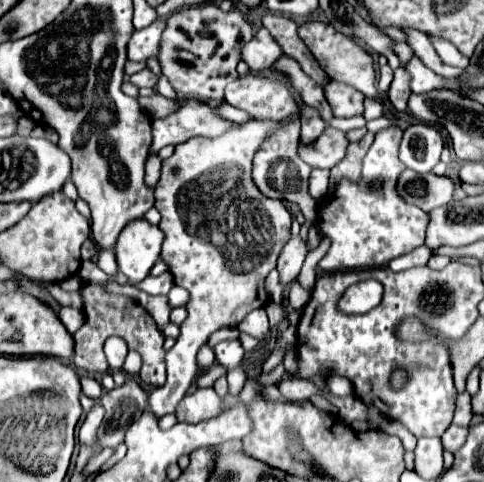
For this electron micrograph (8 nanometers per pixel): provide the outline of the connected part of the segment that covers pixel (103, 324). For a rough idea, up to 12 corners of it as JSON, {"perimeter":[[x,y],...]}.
{"perimeter":[[83,283],[87,321],[73,335],[75,367],[105,373],[103,343],[119,335],[161,387],[165,337],[133,297]]}

